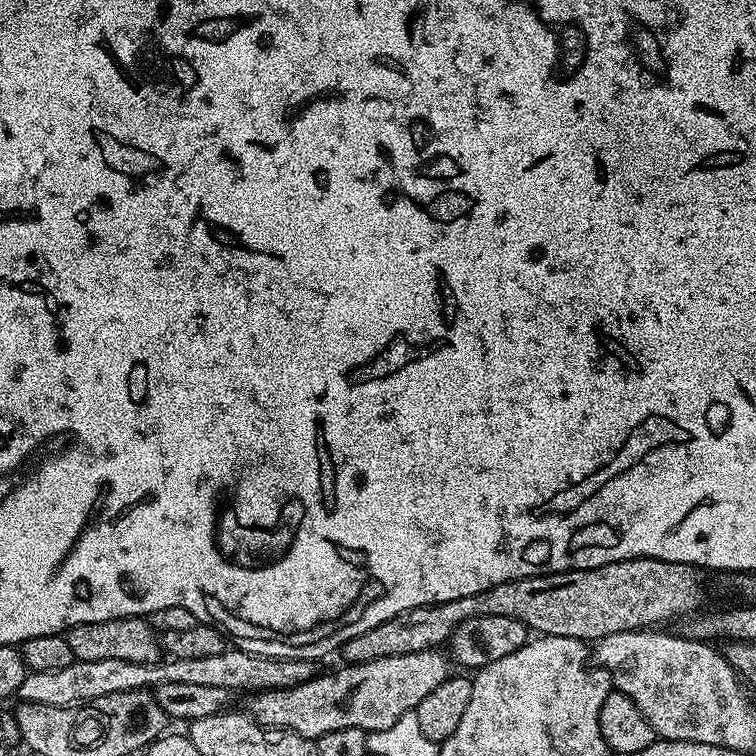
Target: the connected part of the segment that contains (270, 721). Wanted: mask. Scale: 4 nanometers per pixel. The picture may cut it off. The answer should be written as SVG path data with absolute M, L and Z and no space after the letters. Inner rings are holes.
M433 650L418 654L398 654L394 658L378 658L365 664L340 666L333 676L317 674L293 688L269 688L257 692L246 708L262 727L283 728L286 732L296 732L308 740L316 741L322 734L330 734L330 730L357 728L366 733L377 732L386 730L386 726L394 726L402 714L415 712L418 702L422 702L426 694L431 694L438 686L442 686L442 682L448 680L448 664L450 665L449 657L443 651Z

